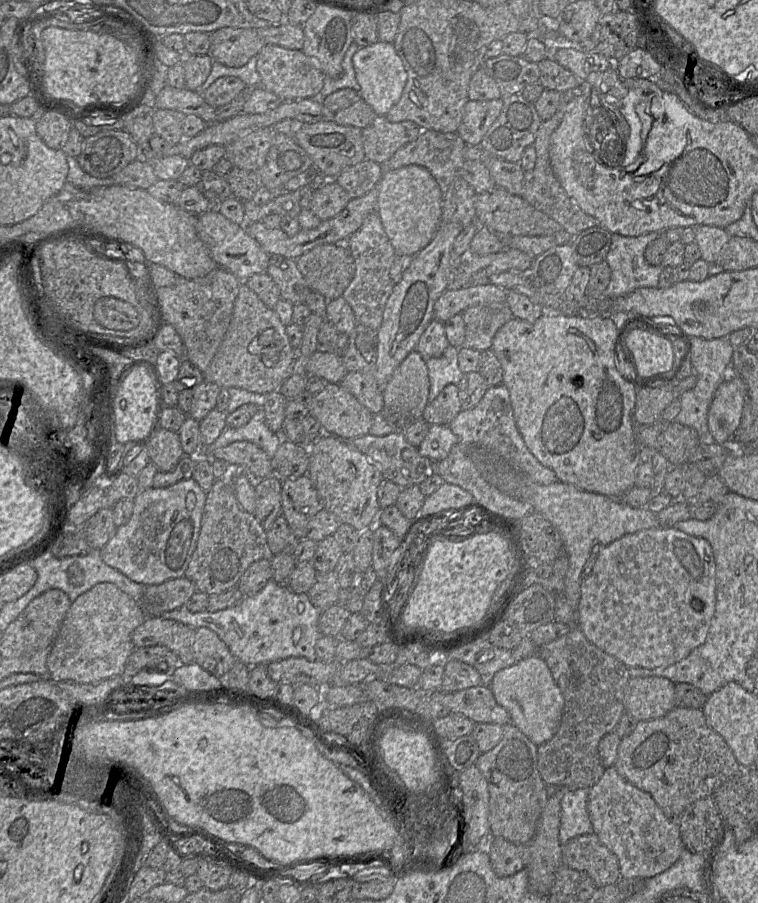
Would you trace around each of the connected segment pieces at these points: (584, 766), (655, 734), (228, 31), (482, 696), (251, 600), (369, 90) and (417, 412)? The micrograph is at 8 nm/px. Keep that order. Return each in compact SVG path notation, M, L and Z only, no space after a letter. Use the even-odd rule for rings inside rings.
M572 627L563 637L540 646L538 656L548 665L564 697L564 712L557 733L548 742L538 746L537 760L540 776L547 786L590 789L600 780L605 771L599 757L598 744L607 733L615 729L625 712L625 689L631 677L628 667L592 644L579 627Z
M676 706L661 718L639 721L636 728L622 738L614 766L624 779L648 792L663 812L675 820L696 801L712 797L724 782L737 777L742 770L726 741L708 725L702 709L683 706Z
M223 27L210 34L209 55L228 67L241 67L265 45L257 29Z
M479 685L456 692L434 691L427 693L438 699L450 713L461 714L474 723L509 725L508 711L495 699L489 686Z
M271 579L258 593L245 597L233 607L215 612L193 613L182 606L163 612L160 617L178 621L192 629L211 629L238 661L252 667L289 657L316 661L315 645L322 636L318 627L320 612L311 603L307 593L296 594L289 587L281 587Z
M378 41L366 47L360 47L352 58L357 82L362 98L377 116L385 116L399 101L407 82L407 72L397 54L393 43Z
M417 350L410 352L401 364L395 369L391 378L383 389L383 408L381 414L385 420L395 429L404 432L404 428L412 421L420 419L422 413L428 404L430 381L428 377L428 368L426 361Z

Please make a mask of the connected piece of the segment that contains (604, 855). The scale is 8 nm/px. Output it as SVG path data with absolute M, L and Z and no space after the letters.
M595 833L580 835L567 841L562 846L562 864L585 872L596 887L614 884L621 879L617 857L600 842Z

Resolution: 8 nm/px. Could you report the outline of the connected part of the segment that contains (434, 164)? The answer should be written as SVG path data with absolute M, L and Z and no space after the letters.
M423 130L419 137L400 148L388 161L383 163L382 174L408 165L419 165L426 168L437 181L442 193L445 195L457 171L463 165L464 149L467 144L455 133L443 133L433 130Z

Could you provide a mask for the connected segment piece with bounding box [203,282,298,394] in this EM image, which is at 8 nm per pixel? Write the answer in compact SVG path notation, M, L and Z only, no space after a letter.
M242 282L234 302L228 329L210 365L203 373L204 380L215 383L221 388L236 387L250 392L267 394L278 390L283 381L297 371L297 355L297 349L294 349L289 342L286 326L274 309L268 308L255 292Z

